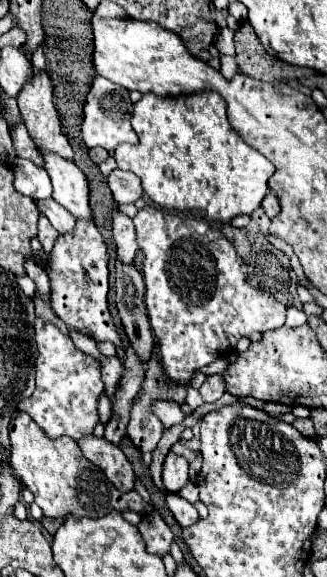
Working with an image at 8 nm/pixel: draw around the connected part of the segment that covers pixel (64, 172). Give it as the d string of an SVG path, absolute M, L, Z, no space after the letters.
M43 155L45 171L53 183L53 199L71 211L77 219L93 221L89 203L89 181L73 161L59 155Z

